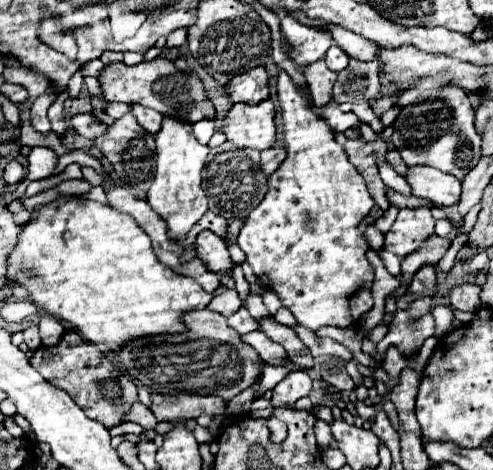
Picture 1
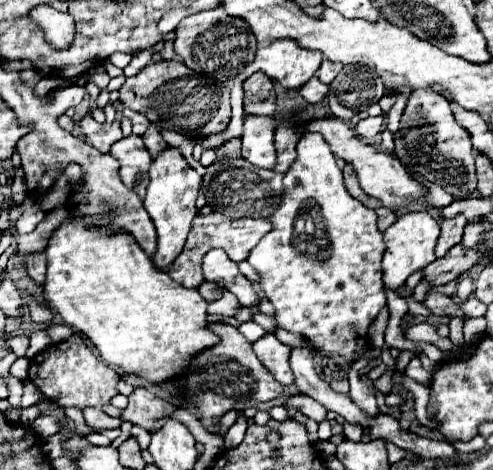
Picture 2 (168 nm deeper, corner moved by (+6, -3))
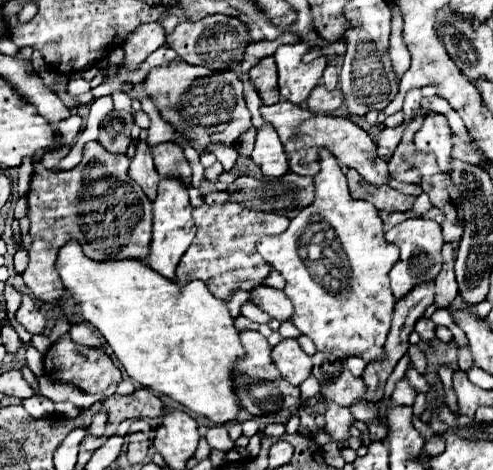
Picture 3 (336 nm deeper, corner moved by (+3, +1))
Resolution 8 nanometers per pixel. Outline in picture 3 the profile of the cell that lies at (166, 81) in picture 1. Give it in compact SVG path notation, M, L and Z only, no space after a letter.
M173 60L165 66L151 68L141 82L141 90L153 100L163 120L201 146L207 142L235 144L239 134L251 128L251 114L243 100L243 82L233 70L207 70L205 66Z

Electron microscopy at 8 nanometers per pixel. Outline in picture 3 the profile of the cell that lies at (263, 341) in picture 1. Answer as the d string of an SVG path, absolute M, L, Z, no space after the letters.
M295 338L281 340L271 350L271 358L277 370L281 372L281 376L293 386L299 386L311 374L311 368L313 368L311 358L301 350Z

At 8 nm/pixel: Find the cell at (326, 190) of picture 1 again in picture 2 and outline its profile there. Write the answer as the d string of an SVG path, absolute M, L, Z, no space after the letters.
M304 134L296 150L298 158L284 176L284 200L270 216L274 230L252 248L248 262L262 278L260 286L276 308L280 328L308 338L314 350L338 352L348 360L348 364L352 364L360 358L364 348L368 348L368 326L378 318L382 306L386 306L380 266L384 240L376 226L378 216L348 194L336 156L320 134Z

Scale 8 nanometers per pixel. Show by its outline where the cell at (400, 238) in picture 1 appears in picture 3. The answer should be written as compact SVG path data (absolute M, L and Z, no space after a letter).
M409 218L397 226L393 226L385 238L389 242L395 242L401 248L401 256L397 260L397 264L391 268L389 272L389 280L391 280L391 290L393 296L399 300L403 298L403 294L407 294L407 290L411 290L411 286L425 282L425 280L433 280L439 270L441 270L441 246L443 246L443 236L441 236L441 226L433 220L425 220L425 218Z

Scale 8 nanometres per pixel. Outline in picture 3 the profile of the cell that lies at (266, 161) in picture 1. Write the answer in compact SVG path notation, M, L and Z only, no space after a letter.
M281 100L273 106L261 106L261 114L263 114L265 122L269 122L277 130L277 134L293 134L289 140L283 142L283 148L285 148L285 154L289 160L289 168L295 174L315 176L319 172L317 150L327 148L339 160L341 166L355 168L363 176L363 180L367 180L373 186L383 186L393 180L387 160L377 154L377 148L375 148L377 144L355 122L351 122L347 118L331 116L331 114L313 114L307 108L301 108L297 104L285 102L285 100Z

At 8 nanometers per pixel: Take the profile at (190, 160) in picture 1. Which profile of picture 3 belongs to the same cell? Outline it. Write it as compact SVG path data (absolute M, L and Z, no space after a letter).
M175 176L161 178L157 188L157 198L153 202L153 240L151 240L151 252L147 256L147 264L161 276L167 276L169 280L173 280L175 268L197 232L191 212L193 206L189 202L189 184L185 184L181 178Z

